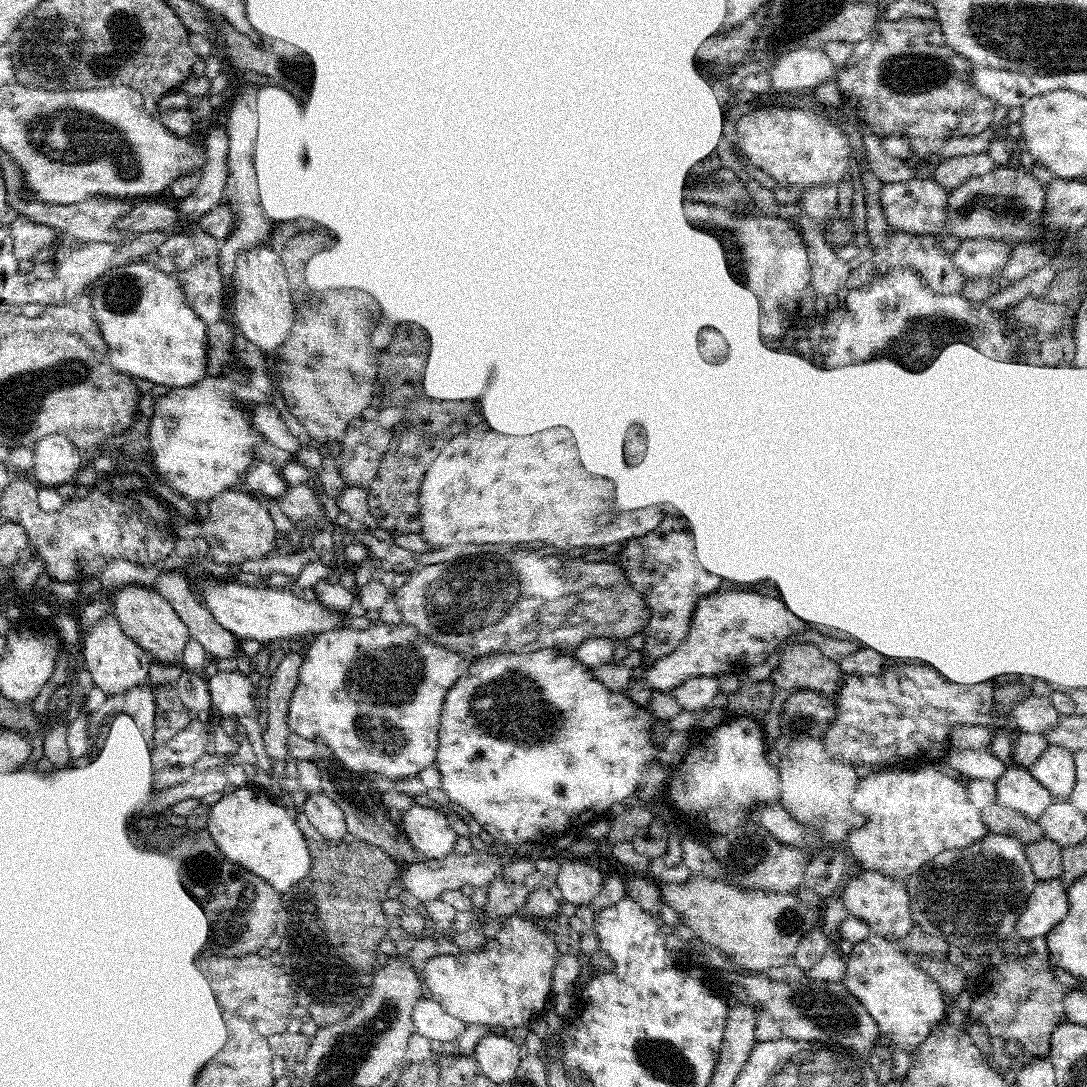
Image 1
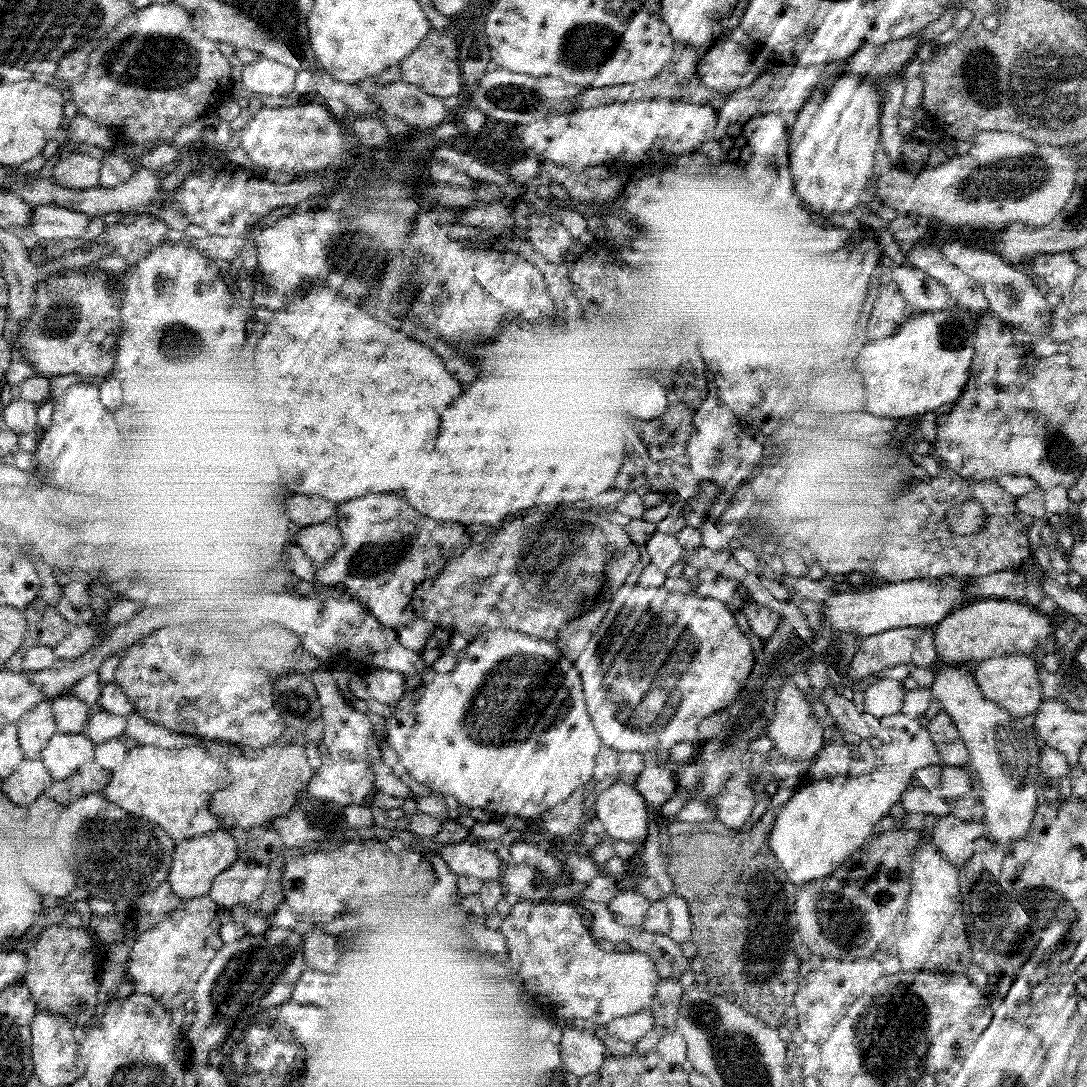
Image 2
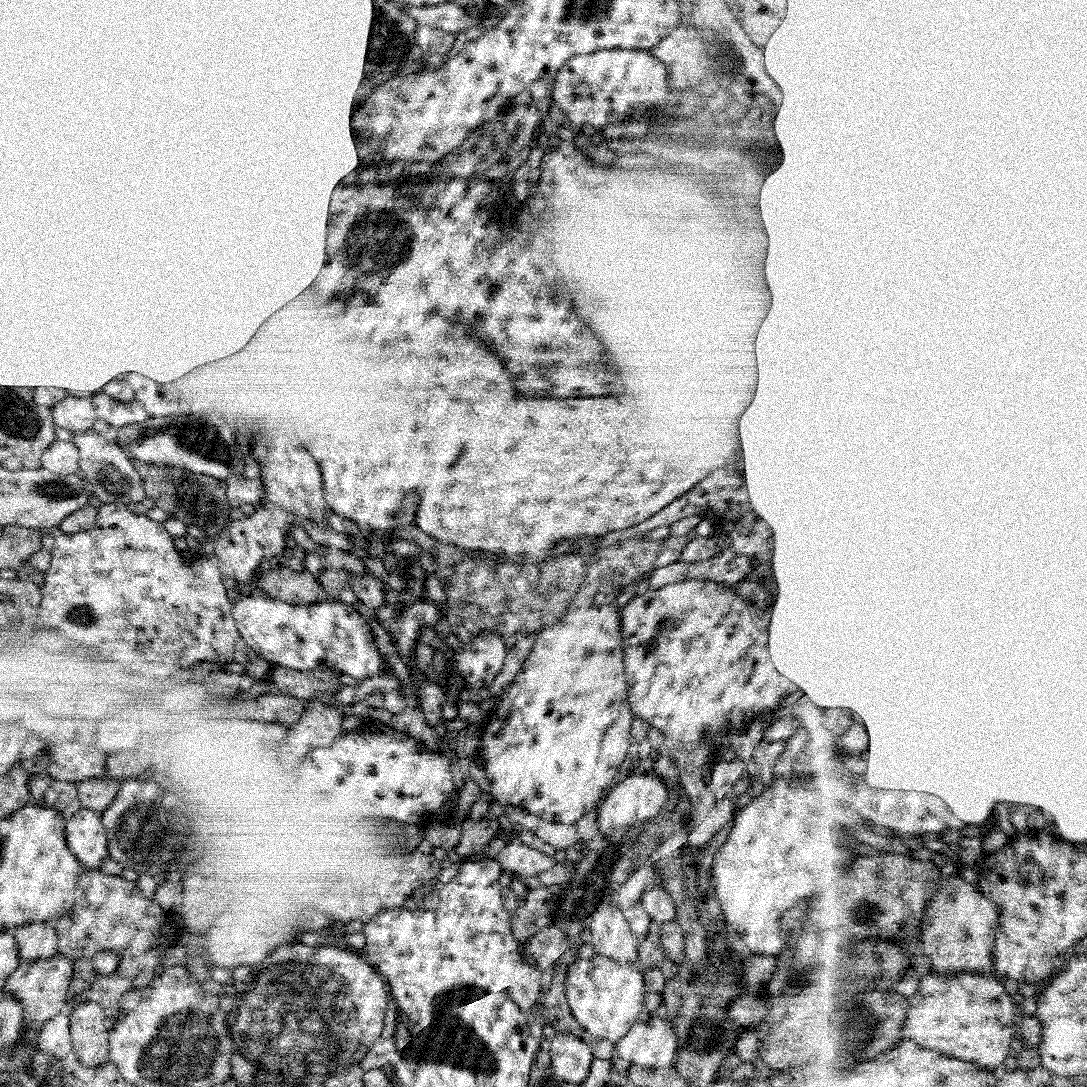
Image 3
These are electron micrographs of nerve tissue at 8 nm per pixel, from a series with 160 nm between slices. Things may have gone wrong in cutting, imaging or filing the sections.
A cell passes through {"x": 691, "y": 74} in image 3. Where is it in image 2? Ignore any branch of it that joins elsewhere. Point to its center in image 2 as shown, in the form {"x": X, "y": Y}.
{"x": 725, "y": 68}

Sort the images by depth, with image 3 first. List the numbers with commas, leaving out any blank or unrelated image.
3, 1, 2

